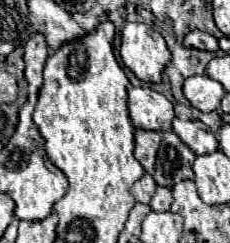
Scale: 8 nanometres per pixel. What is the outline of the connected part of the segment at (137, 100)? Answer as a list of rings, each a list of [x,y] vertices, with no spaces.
[[[129,88],[129,118],[135,128],[167,132],[173,126],[173,104],[151,88]]]

